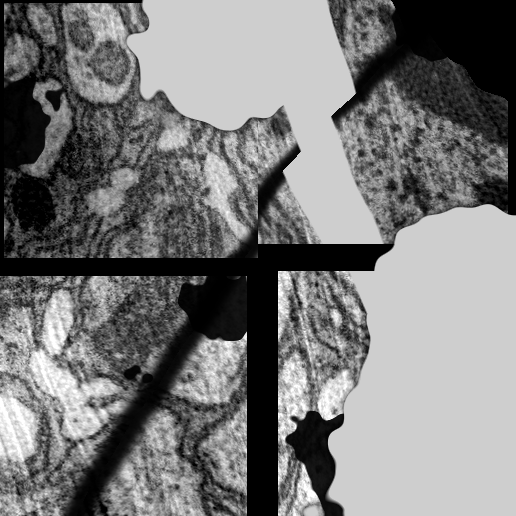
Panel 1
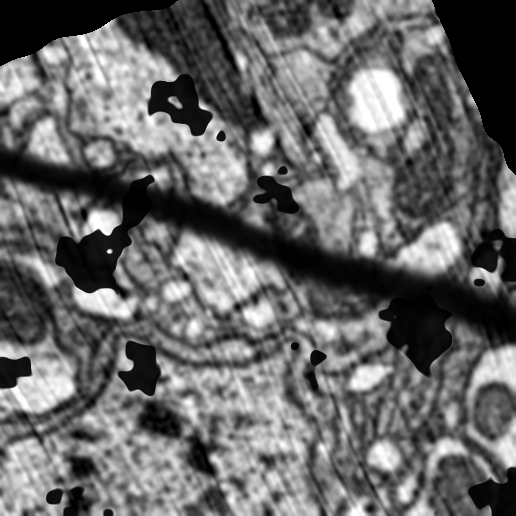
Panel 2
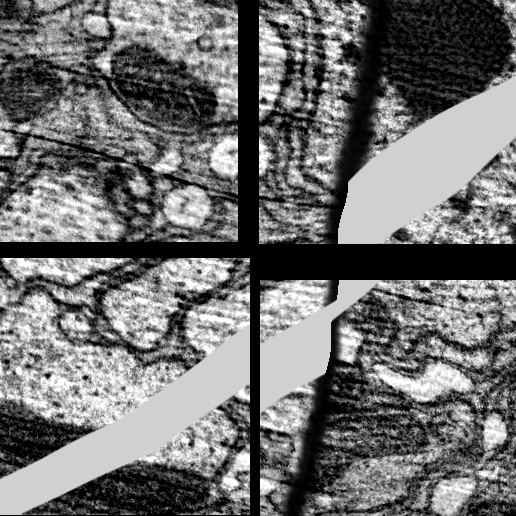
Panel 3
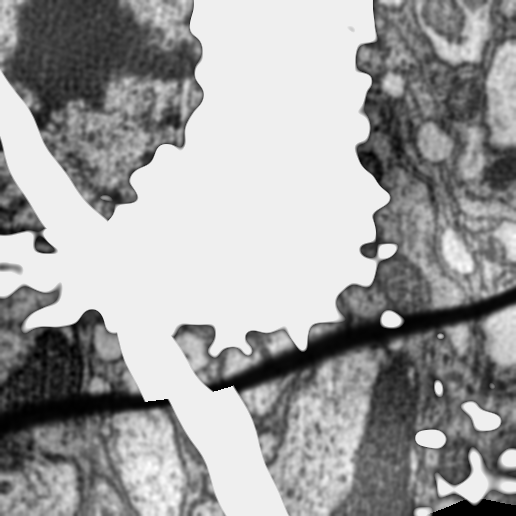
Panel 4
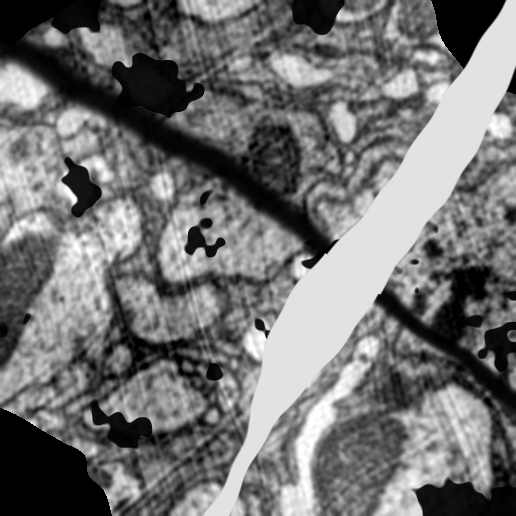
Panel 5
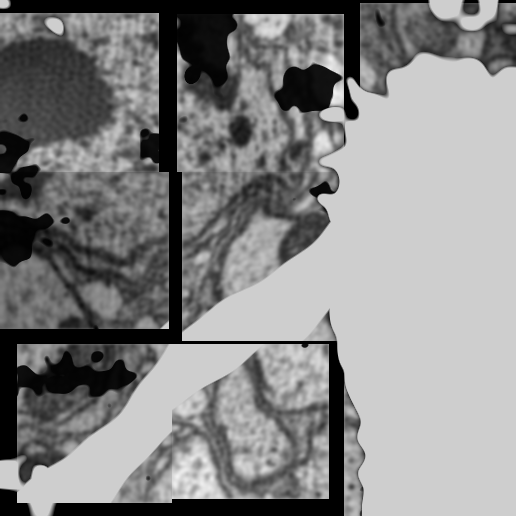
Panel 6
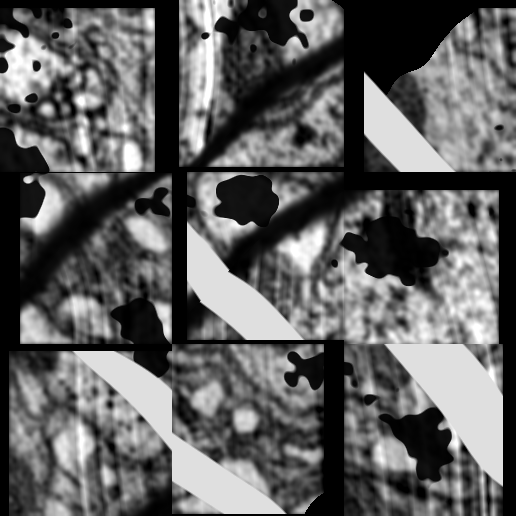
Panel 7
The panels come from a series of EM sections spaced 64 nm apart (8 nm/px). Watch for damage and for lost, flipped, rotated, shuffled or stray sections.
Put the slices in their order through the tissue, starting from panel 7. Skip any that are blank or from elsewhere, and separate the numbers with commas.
7, 5, 2, 4, 3, 1, 6

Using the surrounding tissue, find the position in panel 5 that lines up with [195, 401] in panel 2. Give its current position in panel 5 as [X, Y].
[427, 299]

